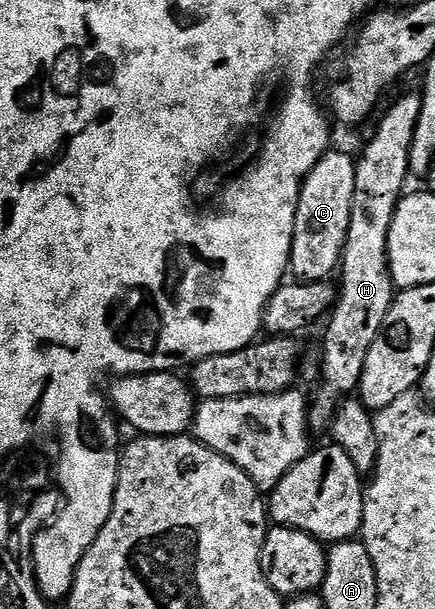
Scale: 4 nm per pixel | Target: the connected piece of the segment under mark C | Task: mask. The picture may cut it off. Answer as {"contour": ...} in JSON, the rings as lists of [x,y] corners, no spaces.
{"contour":[[[324,153],[301,184],[289,268],[299,281],[324,281],[338,272],[351,223],[351,199],[355,196],[357,162],[345,153]]]}

